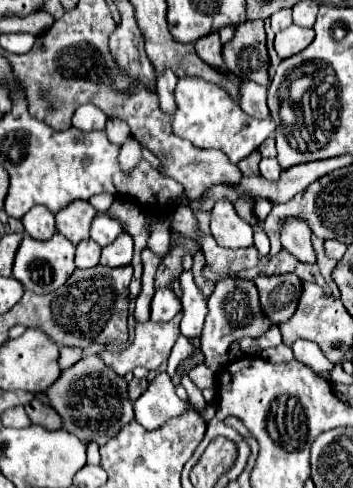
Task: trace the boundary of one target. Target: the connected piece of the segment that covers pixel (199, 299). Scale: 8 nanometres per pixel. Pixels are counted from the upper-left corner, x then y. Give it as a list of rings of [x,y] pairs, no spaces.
[[[185,269],[179,277],[181,283],[181,303],[183,303],[183,321],[181,321],[181,333],[185,337],[195,337],[203,329],[203,321],[207,315],[207,301],[199,293],[191,269]]]

